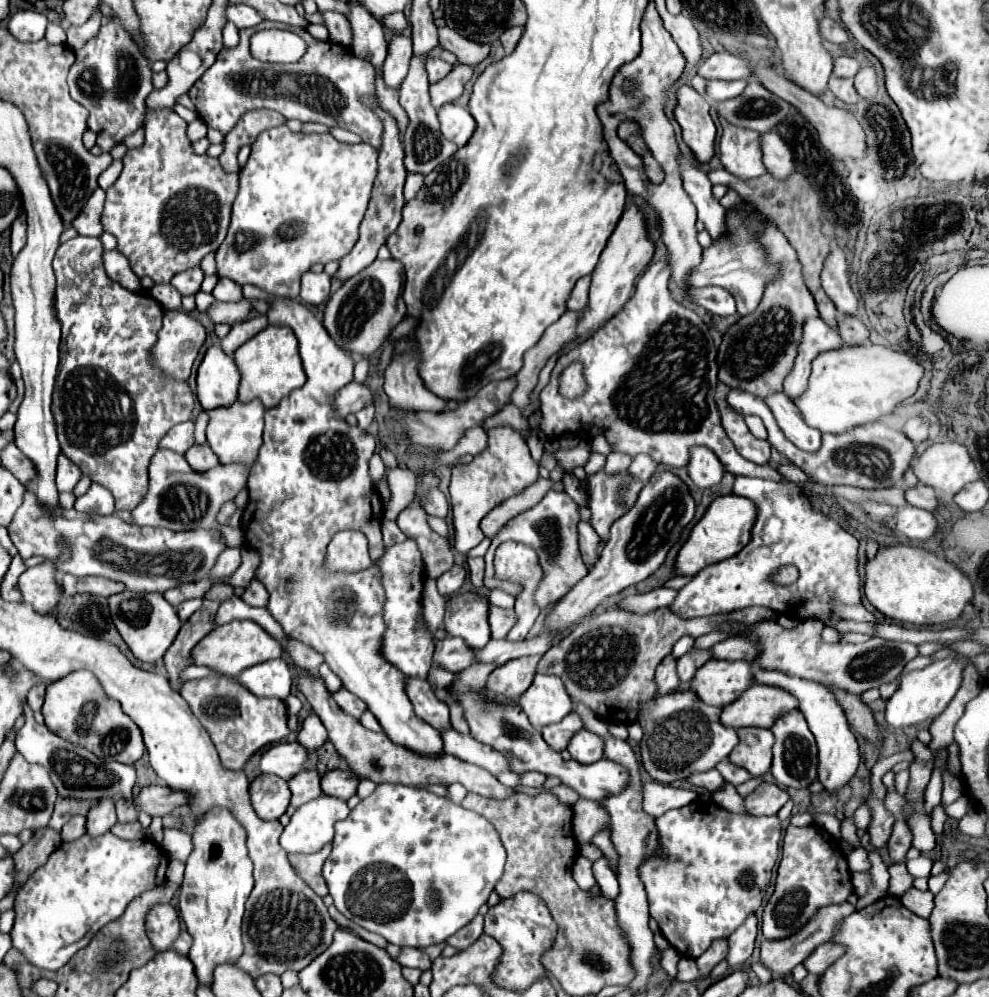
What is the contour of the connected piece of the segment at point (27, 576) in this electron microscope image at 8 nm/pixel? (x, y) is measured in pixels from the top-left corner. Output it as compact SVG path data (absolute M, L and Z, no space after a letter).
M44 562L28 568L20 576L20 592L24 602L30 602L32 608L40 614L50 612L60 602L60 586L56 584L52 568L52 562Z

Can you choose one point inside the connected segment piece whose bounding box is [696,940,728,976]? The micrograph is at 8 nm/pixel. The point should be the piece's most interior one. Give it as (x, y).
(717, 952)

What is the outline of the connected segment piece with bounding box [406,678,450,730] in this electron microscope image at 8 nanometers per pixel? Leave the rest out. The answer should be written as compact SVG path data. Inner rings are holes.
M406 678L406 694L408 694L408 700L414 706L414 712L424 722L428 722L430 726L434 726L436 730L448 728L448 722L450 722L450 718L448 718L448 706L434 696L428 680Z

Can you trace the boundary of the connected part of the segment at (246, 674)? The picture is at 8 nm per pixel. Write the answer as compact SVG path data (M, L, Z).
M282 658L268 660L246 668L234 678L258 698L280 698L286 700L292 688L292 674Z

